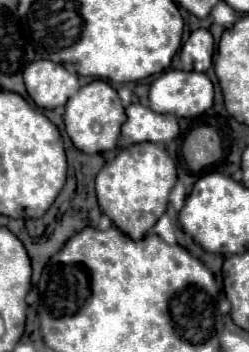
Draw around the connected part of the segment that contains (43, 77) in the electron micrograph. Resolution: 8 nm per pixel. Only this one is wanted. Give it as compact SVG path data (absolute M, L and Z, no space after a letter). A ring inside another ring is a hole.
M51 60L31 62L25 68L23 78L31 100L39 108L63 106L79 90L77 74L67 72L61 64Z

